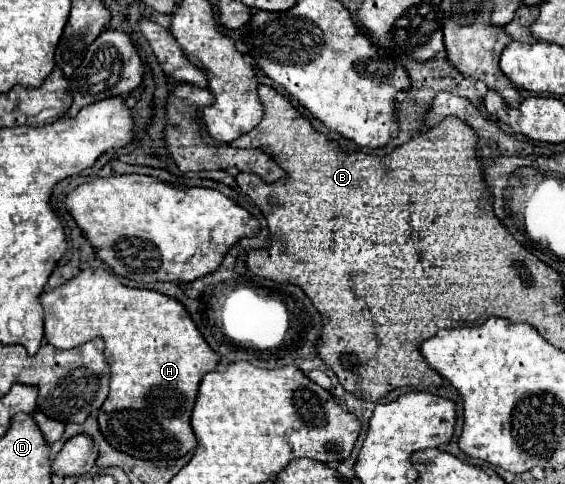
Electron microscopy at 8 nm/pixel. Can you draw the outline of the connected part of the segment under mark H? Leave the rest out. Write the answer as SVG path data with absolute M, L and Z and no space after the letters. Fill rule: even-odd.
M83 269L77 277L69 279L57 289L43 291L41 307L45 311L45 341L55 349L73 349L95 337L105 341L105 359L111 361L111 391L97 421L103 437L115 449L137 459L179 459L195 449L195 435L191 431L191 407L205 373L213 371L219 355L205 343L187 309L173 297L149 289L131 289L117 281L105 269Z

